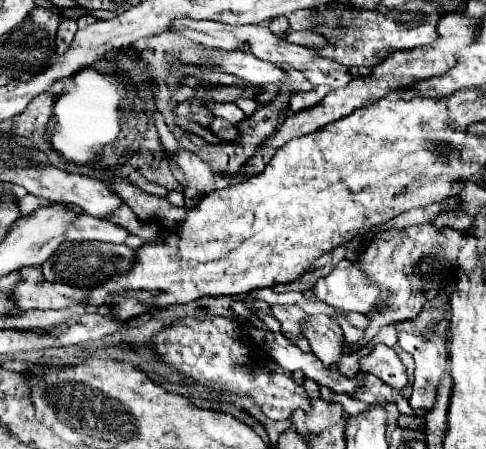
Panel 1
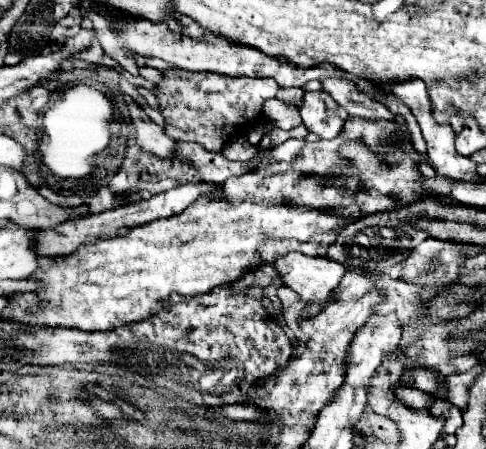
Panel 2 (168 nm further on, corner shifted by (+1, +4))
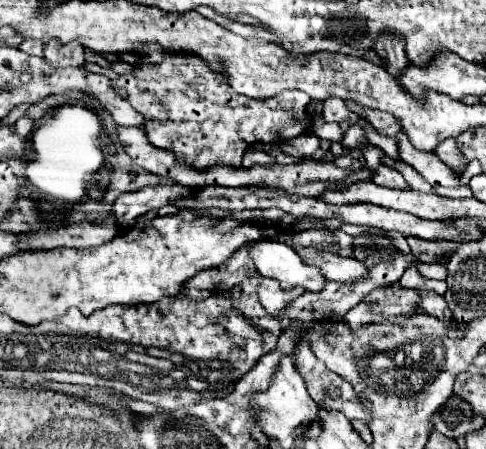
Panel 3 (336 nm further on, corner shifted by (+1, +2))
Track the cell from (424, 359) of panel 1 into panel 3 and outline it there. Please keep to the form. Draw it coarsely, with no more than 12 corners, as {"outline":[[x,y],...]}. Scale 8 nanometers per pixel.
{"outline":[[300,248],[302,262],[316,266],[326,280],[354,284],[366,266],[354,258]]}

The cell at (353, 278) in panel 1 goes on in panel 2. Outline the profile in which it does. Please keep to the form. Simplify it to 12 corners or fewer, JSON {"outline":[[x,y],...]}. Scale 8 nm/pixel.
{"outline":[[288,252],[282,282],[320,306],[336,300],[346,269],[327,257]]}

